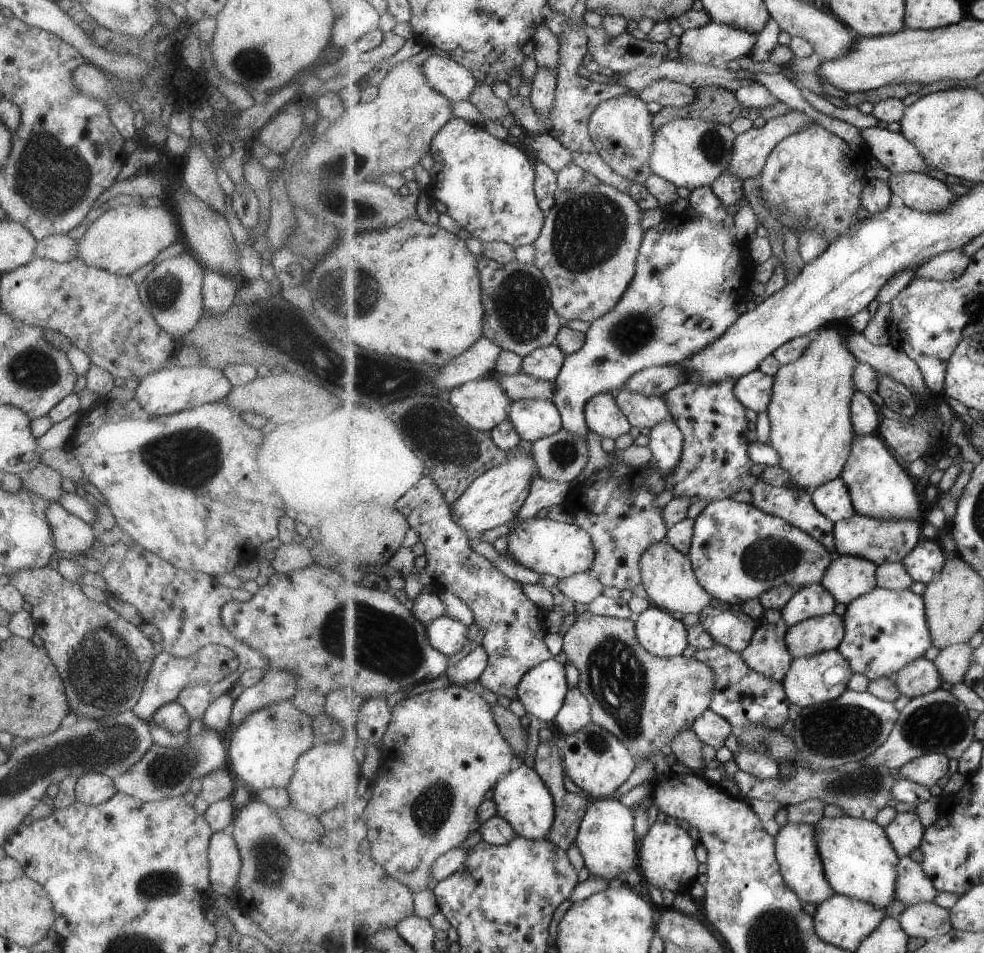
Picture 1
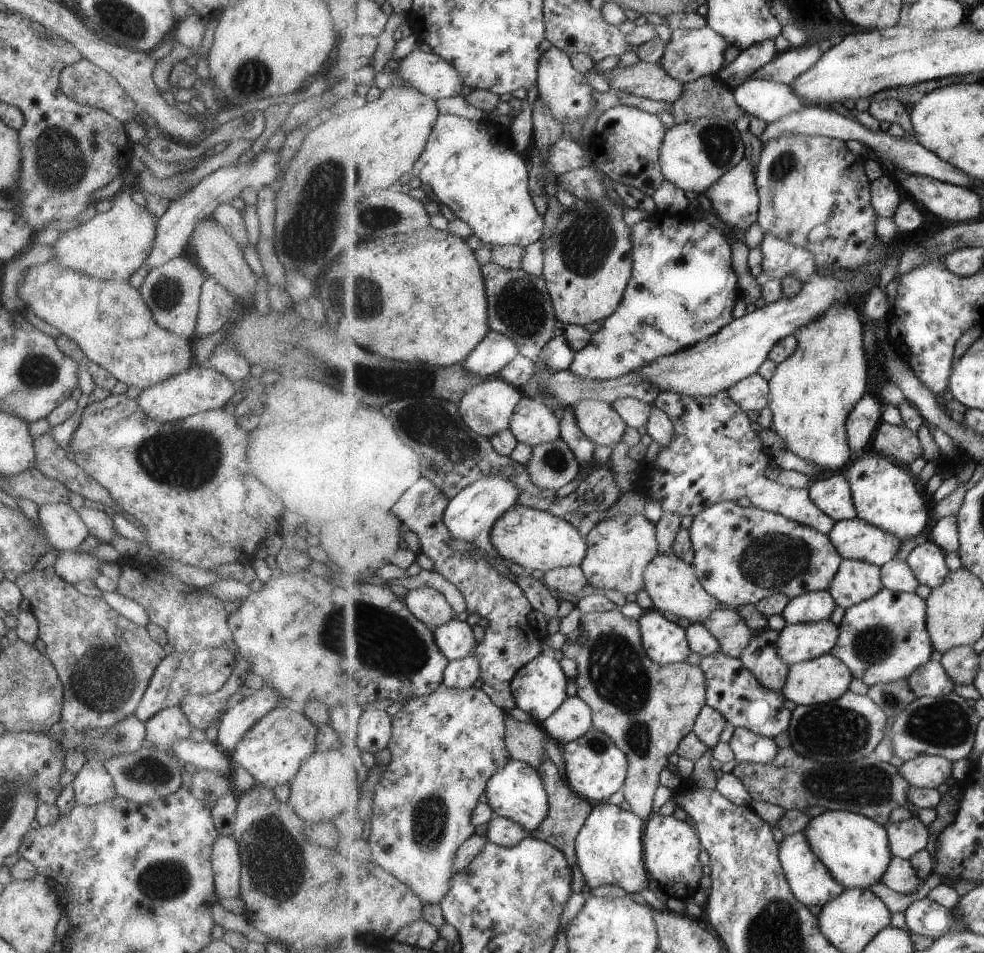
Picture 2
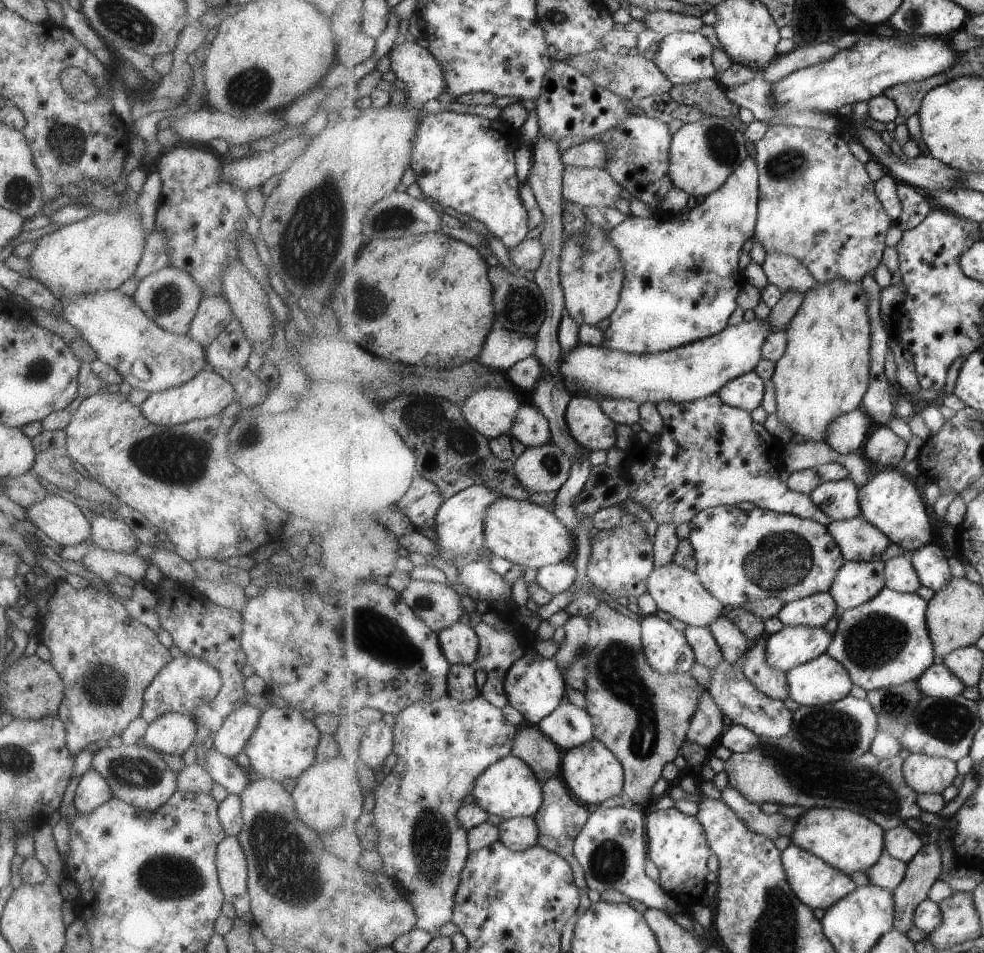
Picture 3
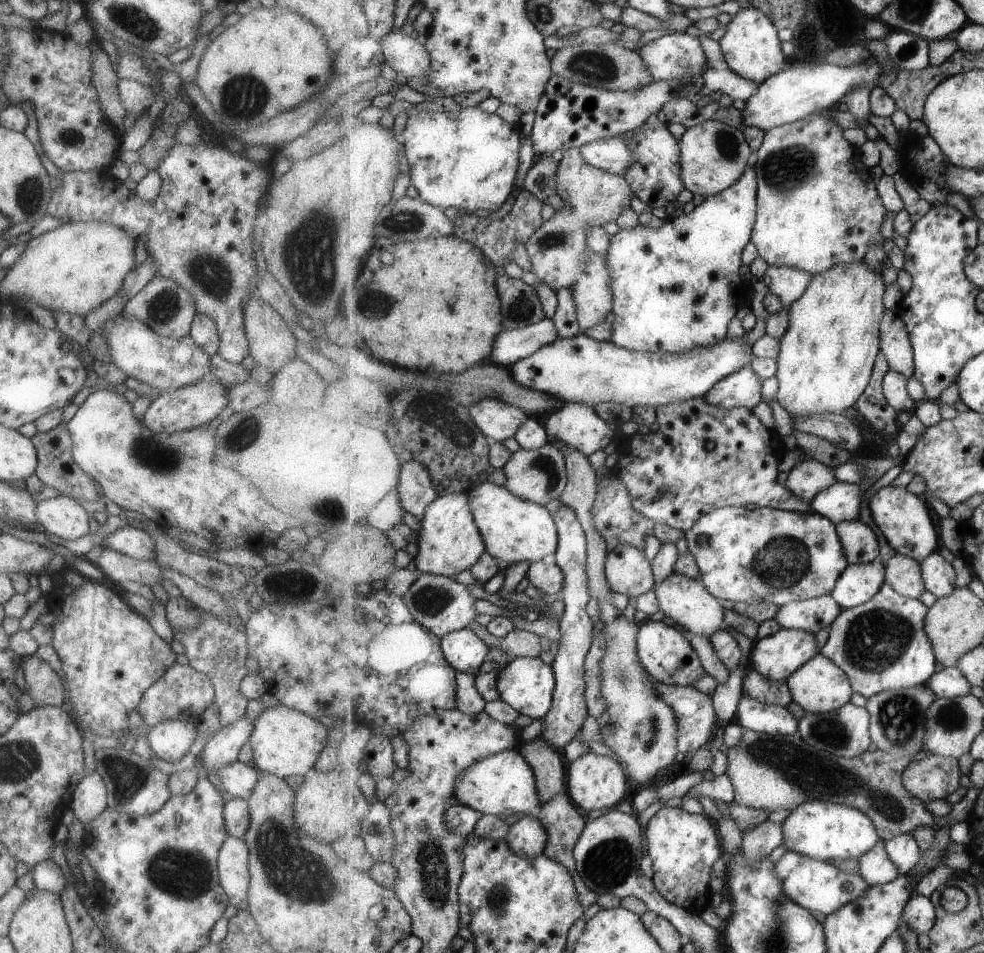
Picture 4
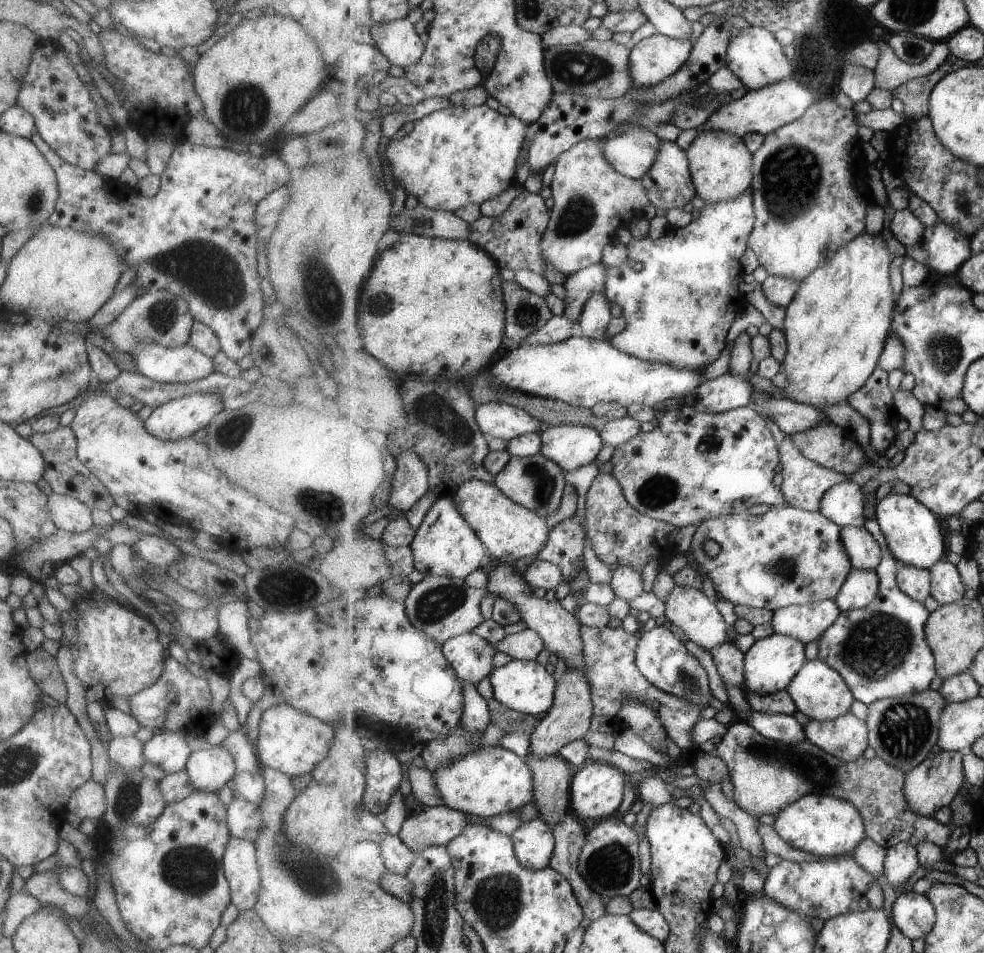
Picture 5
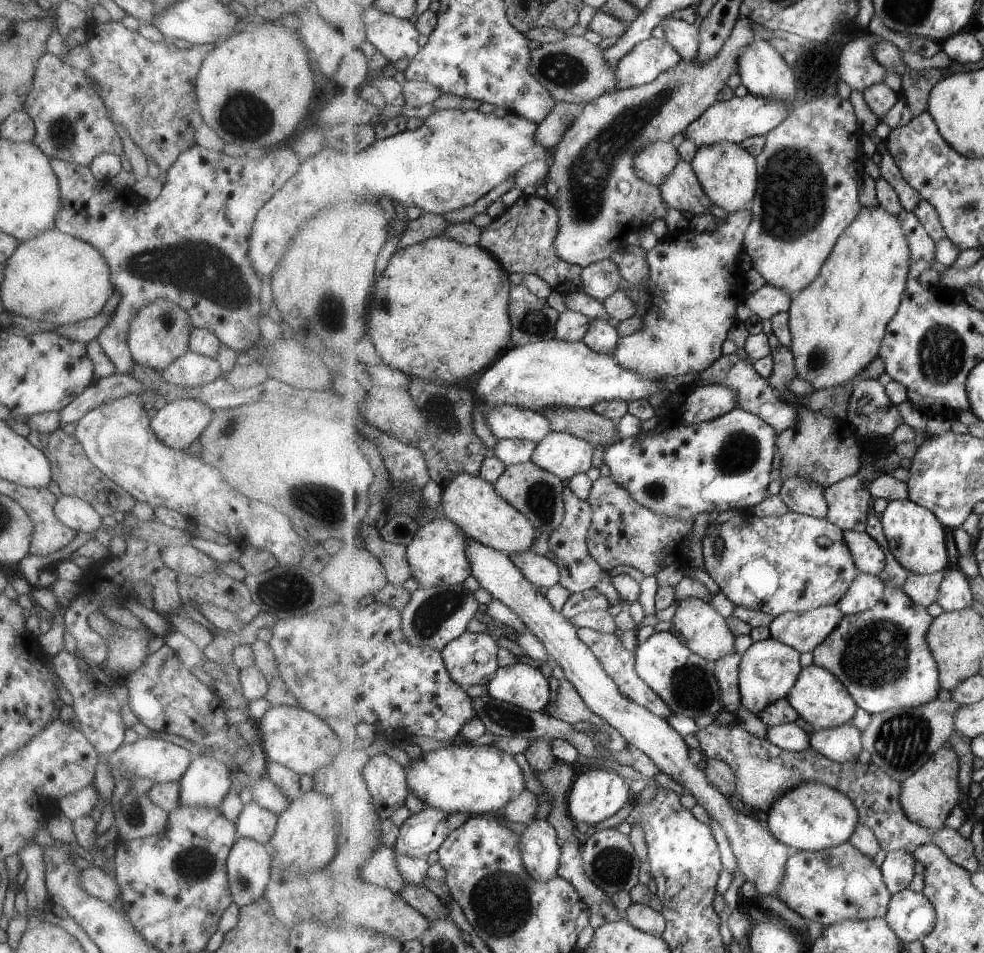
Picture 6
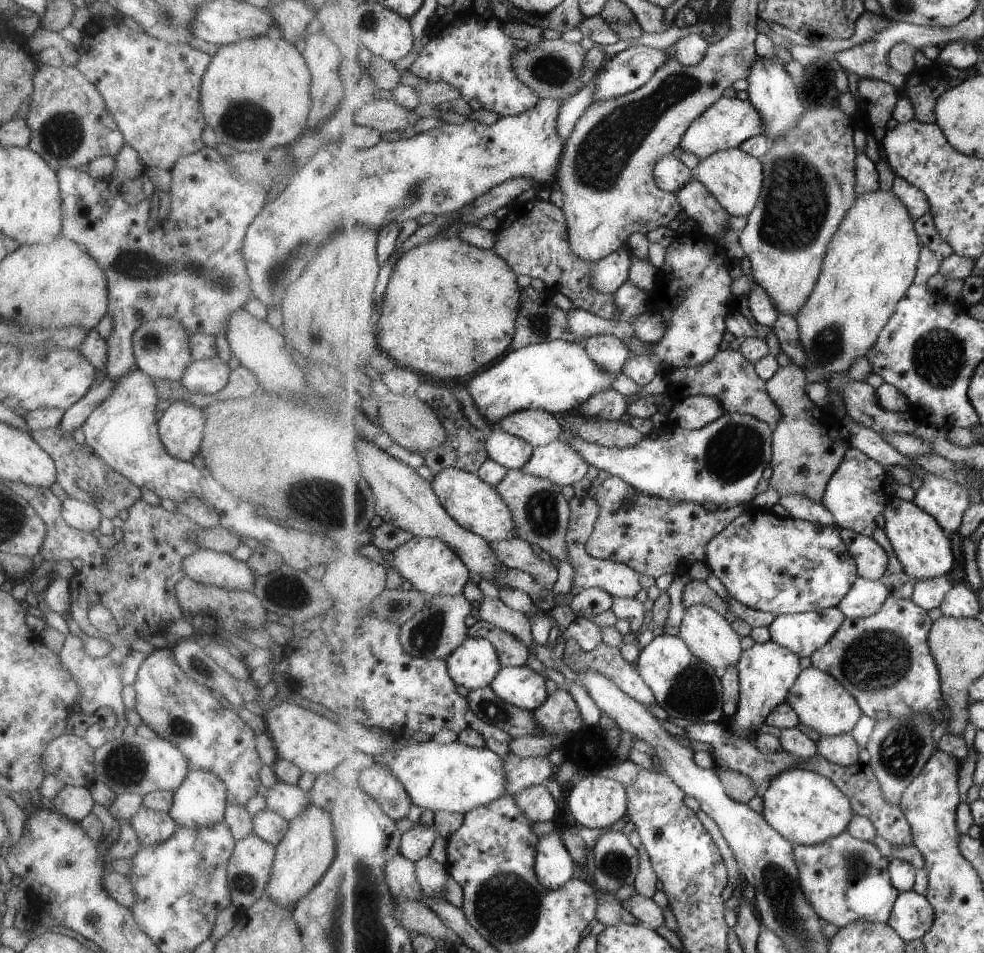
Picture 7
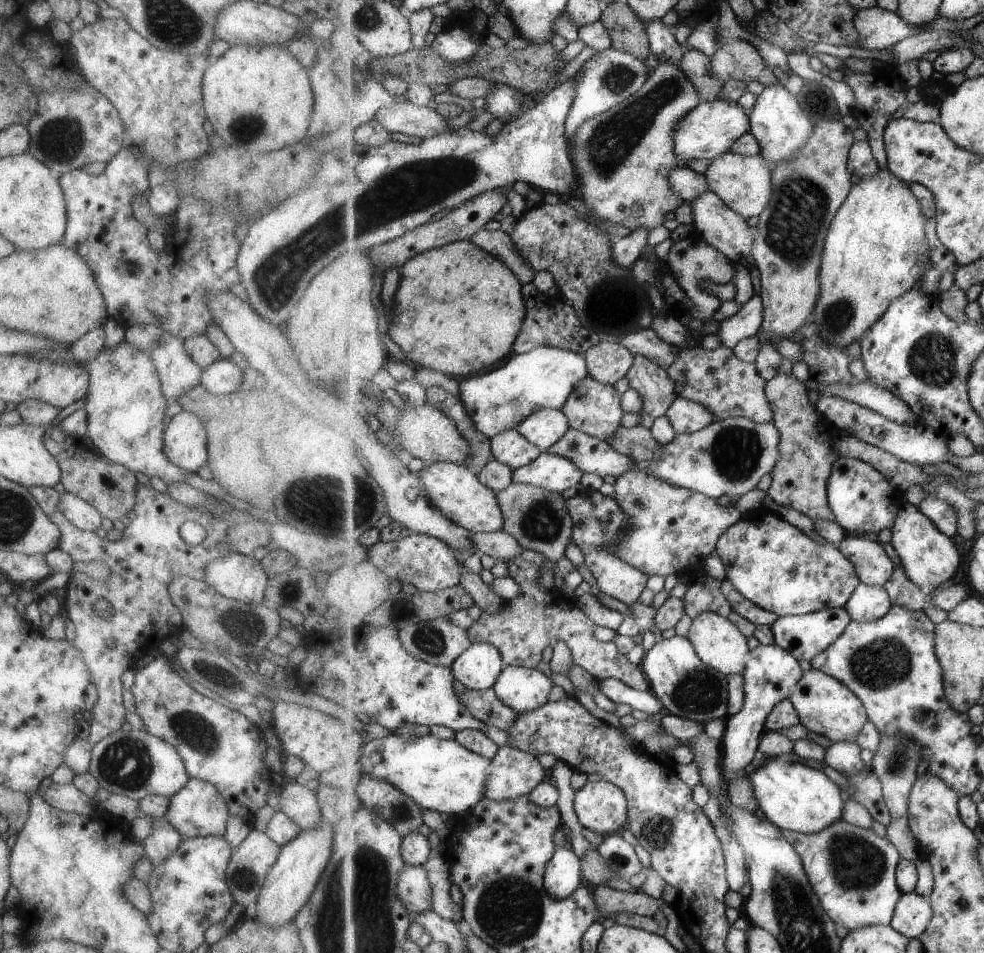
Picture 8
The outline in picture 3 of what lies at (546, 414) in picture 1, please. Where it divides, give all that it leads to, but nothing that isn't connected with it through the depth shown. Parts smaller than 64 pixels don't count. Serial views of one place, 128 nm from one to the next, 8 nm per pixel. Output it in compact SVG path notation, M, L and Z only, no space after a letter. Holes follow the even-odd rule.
M529 403L520 408L511 436L531 448L543 446L552 442L552 426L540 409Z

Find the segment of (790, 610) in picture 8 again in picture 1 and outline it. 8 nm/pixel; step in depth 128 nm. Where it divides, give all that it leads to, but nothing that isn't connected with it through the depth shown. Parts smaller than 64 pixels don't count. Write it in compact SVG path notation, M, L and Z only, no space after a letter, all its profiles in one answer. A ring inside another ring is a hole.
M724 498L710 502L695 518L694 535L692 538L692 550L688 556L692 559L693 570L696 571L697 579L699 583L717 600L725 604L728 607L739 608L745 602L753 601L760 598L763 594L766 594L770 589L779 587L780 585L792 585L796 592L799 592L803 587L821 584L824 581L825 574L828 573L829 566L832 565L835 554L827 550L821 542L817 542L817 539L813 538L811 534L807 534L804 530L791 526L784 518L779 518L771 514L767 514L764 510L757 508L754 503L740 503L732 498Z

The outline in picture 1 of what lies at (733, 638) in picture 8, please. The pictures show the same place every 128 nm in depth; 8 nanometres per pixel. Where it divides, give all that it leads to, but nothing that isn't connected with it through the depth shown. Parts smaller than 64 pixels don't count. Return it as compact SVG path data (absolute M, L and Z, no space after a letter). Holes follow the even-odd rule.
M667 540L652 545L641 558L642 584L648 591L651 602L668 612L698 616L711 605L714 597L699 583L692 559L687 553L676 550Z

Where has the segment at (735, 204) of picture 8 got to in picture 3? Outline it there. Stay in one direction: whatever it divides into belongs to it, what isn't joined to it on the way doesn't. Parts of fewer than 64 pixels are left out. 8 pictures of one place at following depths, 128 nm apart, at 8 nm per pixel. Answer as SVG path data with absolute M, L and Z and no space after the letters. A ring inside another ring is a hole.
M707 117L694 123L683 126L672 136L671 171L673 182L681 190L685 190L693 197L708 197L712 192L719 190L729 177L736 172L747 154L746 134L739 132L737 126L725 117Z

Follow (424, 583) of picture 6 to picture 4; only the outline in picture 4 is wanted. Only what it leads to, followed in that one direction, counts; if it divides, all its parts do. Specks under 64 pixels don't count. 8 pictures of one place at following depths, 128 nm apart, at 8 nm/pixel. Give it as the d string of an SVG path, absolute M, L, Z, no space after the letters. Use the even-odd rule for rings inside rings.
M455 493L440 496L429 505L428 512L420 522L418 550L414 557L417 569L422 573L454 577L475 566L487 552L485 539L469 504L471 504L469 493Z

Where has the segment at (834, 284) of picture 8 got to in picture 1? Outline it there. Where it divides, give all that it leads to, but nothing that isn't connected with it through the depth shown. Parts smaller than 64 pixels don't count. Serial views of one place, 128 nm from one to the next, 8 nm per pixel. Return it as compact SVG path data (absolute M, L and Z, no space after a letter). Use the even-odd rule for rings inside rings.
M847 324L821 328L818 332L815 332L814 335L812 335L813 339L811 344L809 344L809 348L805 350L805 354L803 354L799 360L782 365L782 367L777 371L777 374L775 374L772 401L767 410L770 416L772 428L770 434L770 445L777 449L779 456L781 456L780 465L787 470L787 472L789 472L789 476L791 476L791 478L789 478L789 480L791 480L789 486L800 487L803 488L803 490L813 492L820 486L827 484L827 482L831 482L832 480L835 480L835 478L842 476L843 469L849 460L849 456L851 456L853 439L855 437L855 430L852 421L852 400L853 394L857 392L856 380L853 378L853 374L856 373L857 363L859 360L856 355L849 350L848 334L846 331L850 331Z

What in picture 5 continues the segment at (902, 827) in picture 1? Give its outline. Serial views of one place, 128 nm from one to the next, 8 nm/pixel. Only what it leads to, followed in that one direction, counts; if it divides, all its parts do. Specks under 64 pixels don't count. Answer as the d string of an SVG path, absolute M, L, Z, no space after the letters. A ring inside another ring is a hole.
M900 842L888 848L884 875L895 889L899 886L909 886L913 874L917 874L920 869L919 866L921 864L917 860L917 847L910 842Z

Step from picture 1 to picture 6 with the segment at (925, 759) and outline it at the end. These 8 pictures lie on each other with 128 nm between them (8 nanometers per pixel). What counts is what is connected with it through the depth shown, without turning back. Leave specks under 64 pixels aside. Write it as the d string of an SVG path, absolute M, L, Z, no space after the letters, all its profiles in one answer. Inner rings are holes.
M941 747L913 776L902 782L901 804L914 823L929 830L945 828L952 810L960 804L960 766L960 755L951 747Z

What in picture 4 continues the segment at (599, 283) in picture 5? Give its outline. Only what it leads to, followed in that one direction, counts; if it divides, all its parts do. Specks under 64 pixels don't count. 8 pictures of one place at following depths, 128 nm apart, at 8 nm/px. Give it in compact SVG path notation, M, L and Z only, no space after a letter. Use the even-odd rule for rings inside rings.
M571 287L561 289L556 294L557 307L552 318L555 320L555 326L559 332L559 339L573 338L576 335L583 334Z

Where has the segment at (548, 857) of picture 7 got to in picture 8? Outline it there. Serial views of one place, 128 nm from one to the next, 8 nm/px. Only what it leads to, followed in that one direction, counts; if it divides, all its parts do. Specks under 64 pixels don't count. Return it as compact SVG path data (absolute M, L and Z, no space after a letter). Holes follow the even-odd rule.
M557 847L544 874L544 885L548 893L554 899L563 900L575 894L584 883L581 858L571 847Z

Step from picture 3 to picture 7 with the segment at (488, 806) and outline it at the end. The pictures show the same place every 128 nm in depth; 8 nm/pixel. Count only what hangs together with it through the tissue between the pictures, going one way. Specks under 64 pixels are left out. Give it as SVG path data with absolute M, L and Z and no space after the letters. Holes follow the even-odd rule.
M408 739L398 740L393 750L375 756L379 764L385 764L405 784L415 805L422 809L451 811L467 814L477 806L507 795L505 761L489 747L477 748L452 740L439 744L433 740L415 743Z

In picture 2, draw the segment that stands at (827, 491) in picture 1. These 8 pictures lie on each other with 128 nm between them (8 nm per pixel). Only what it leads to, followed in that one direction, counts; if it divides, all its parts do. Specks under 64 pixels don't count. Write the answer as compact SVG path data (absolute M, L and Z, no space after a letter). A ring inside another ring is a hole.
M828 474L818 479L809 489L813 502L836 519L854 519L858 516L853 500L853 488L845 474Z

